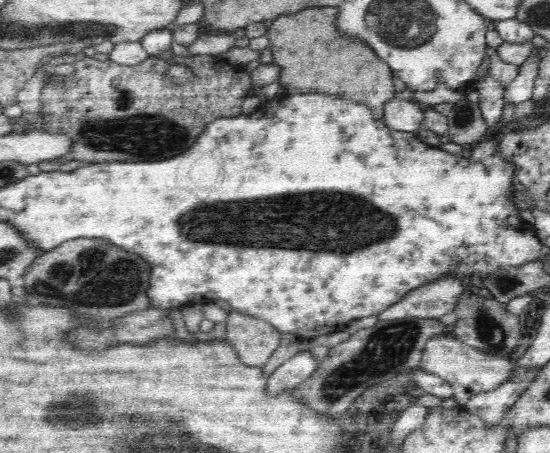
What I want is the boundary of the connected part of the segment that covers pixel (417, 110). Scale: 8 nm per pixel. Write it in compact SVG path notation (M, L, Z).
M397 94L386 102L384 110L384 122L392 130L415 133L425 121L424 106L414 100L403 99Z

